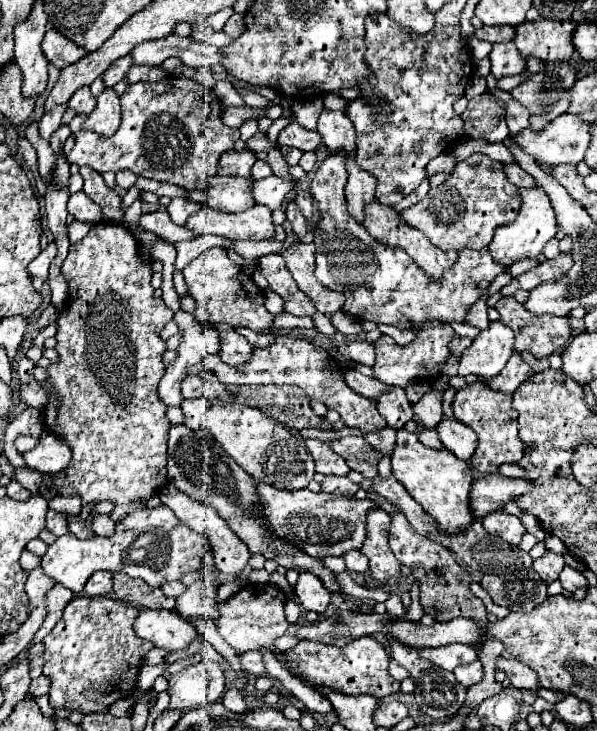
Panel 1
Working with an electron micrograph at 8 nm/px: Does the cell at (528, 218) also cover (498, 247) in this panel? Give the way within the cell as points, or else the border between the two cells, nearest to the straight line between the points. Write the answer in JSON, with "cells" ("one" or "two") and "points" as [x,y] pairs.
{"cells":"one","points":[[513,235]]}

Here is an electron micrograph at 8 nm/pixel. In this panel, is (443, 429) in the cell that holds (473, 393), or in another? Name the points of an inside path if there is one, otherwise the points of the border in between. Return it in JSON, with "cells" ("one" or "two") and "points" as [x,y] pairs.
{"cells":"two","points":[[452,414],[457,418],[457,421],[467,424],[477,434],[476,450],[474,450],[474,454],[472,454],[472,459],[469,462]]}

